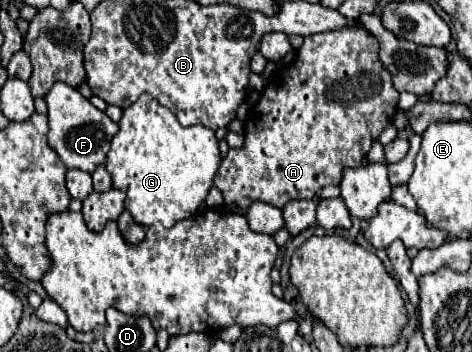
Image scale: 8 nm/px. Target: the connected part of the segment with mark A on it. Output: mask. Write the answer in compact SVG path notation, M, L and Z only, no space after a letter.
M360 25L304 37L296 59L266 81L254 113L250 109L244 121L244 147L230 149L216 173L214 185L222 191L226 207L236 205L246 211L258 199L282 209L290 199L314 199L318 189L338 185L344 167L360 167L380 131L392 123L398 111L400 93L392 85L392 75L380 63L378 49L378 39Z

